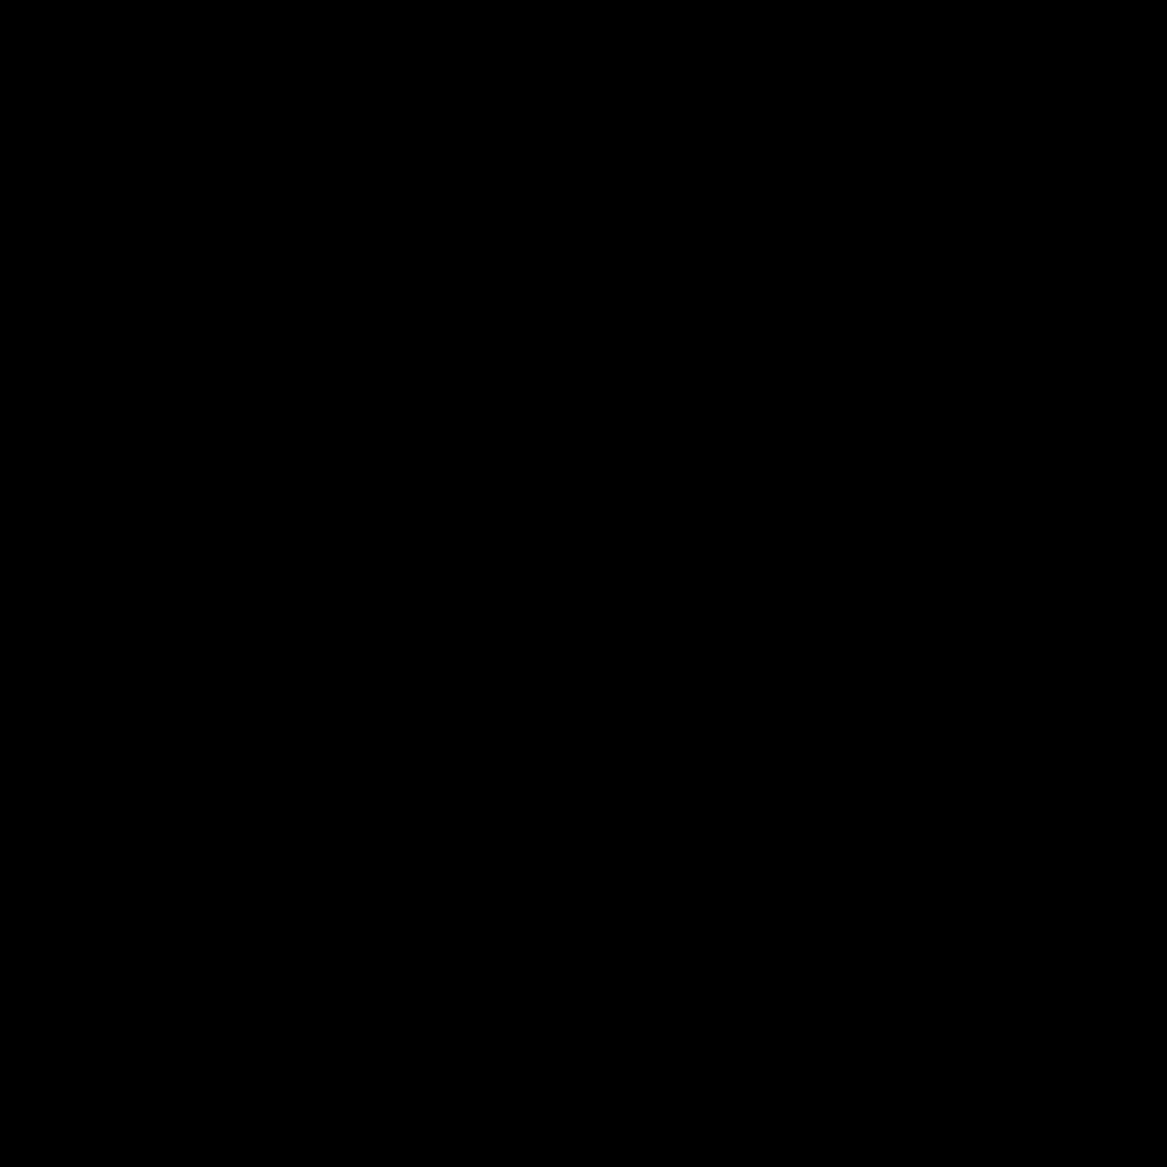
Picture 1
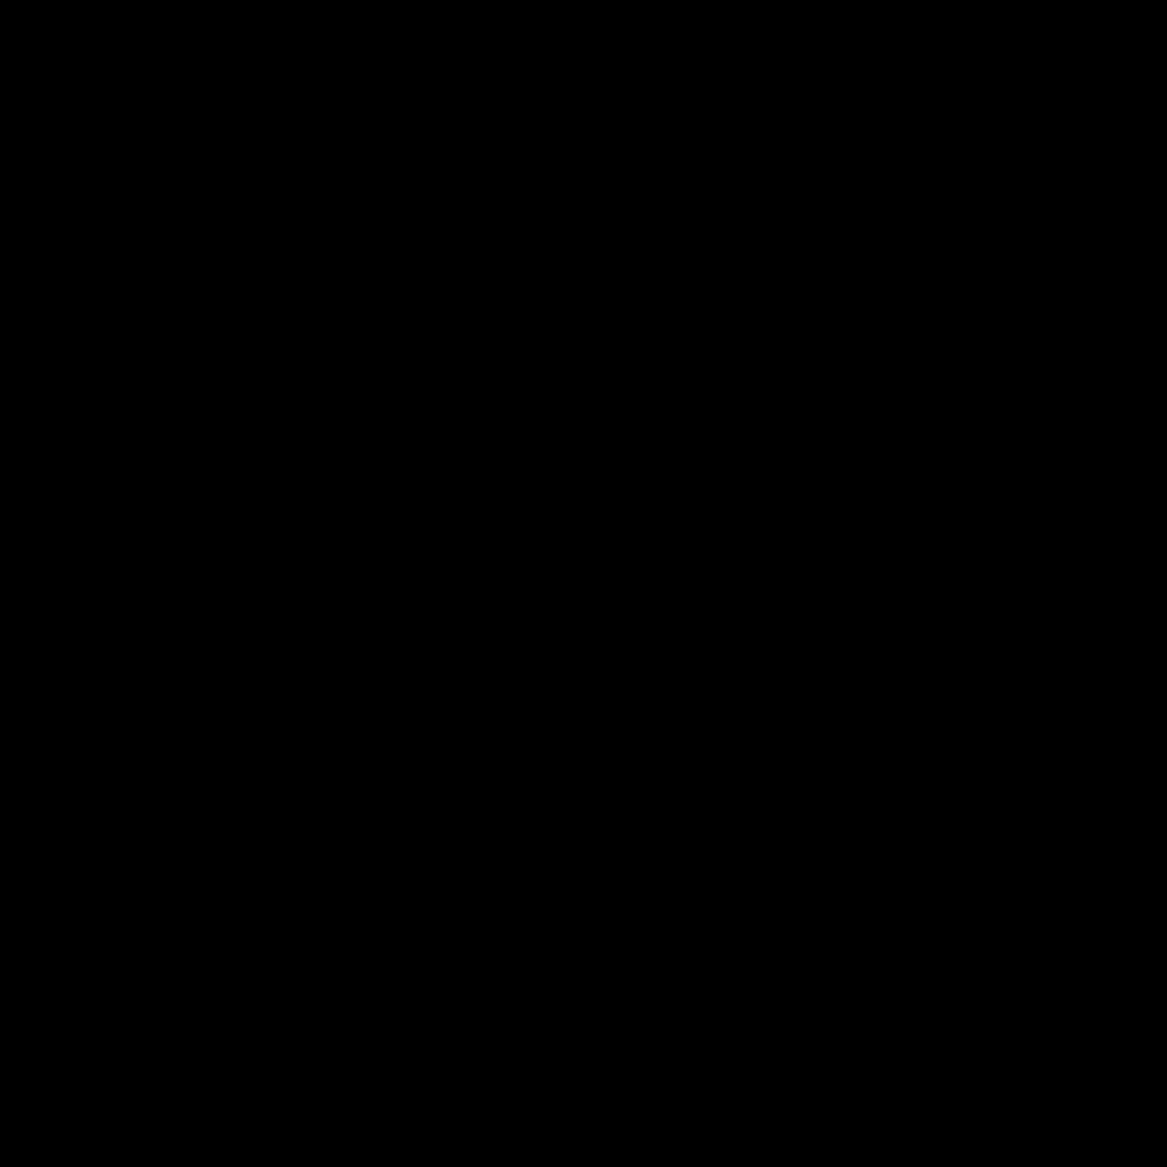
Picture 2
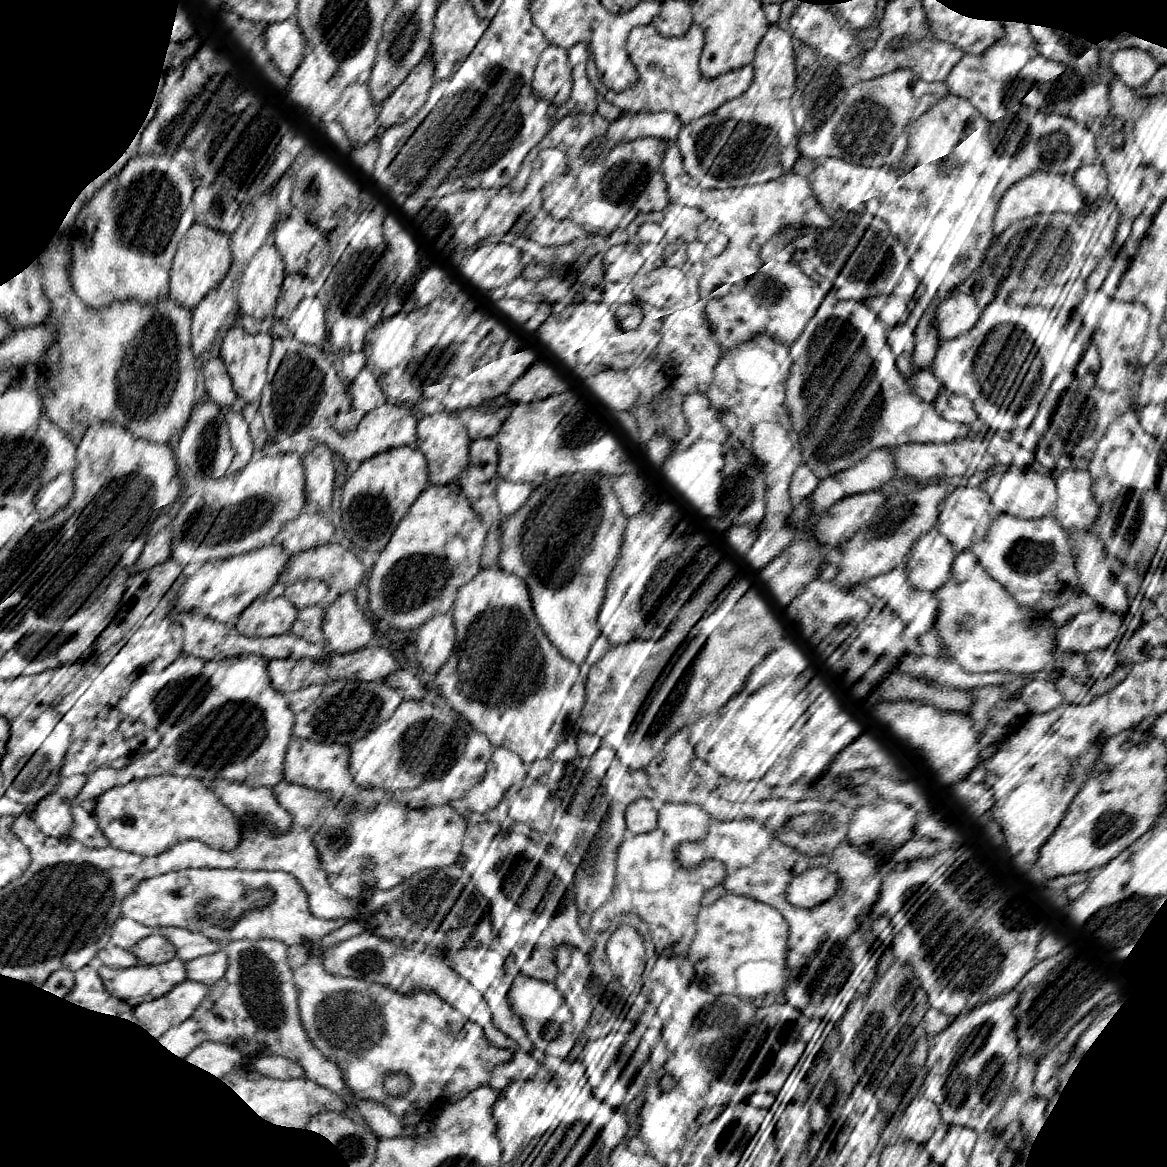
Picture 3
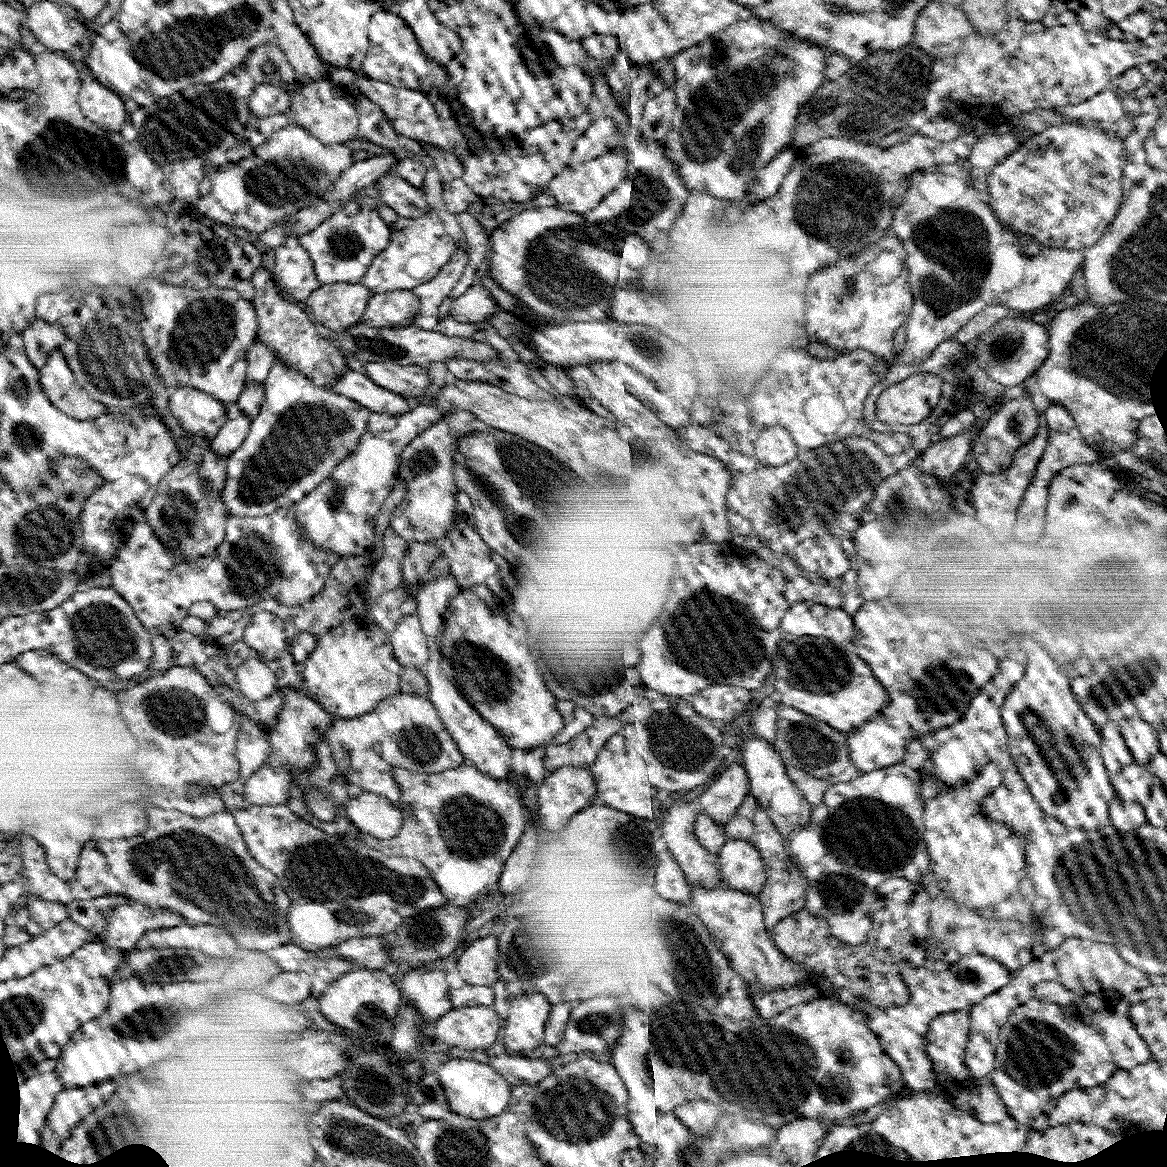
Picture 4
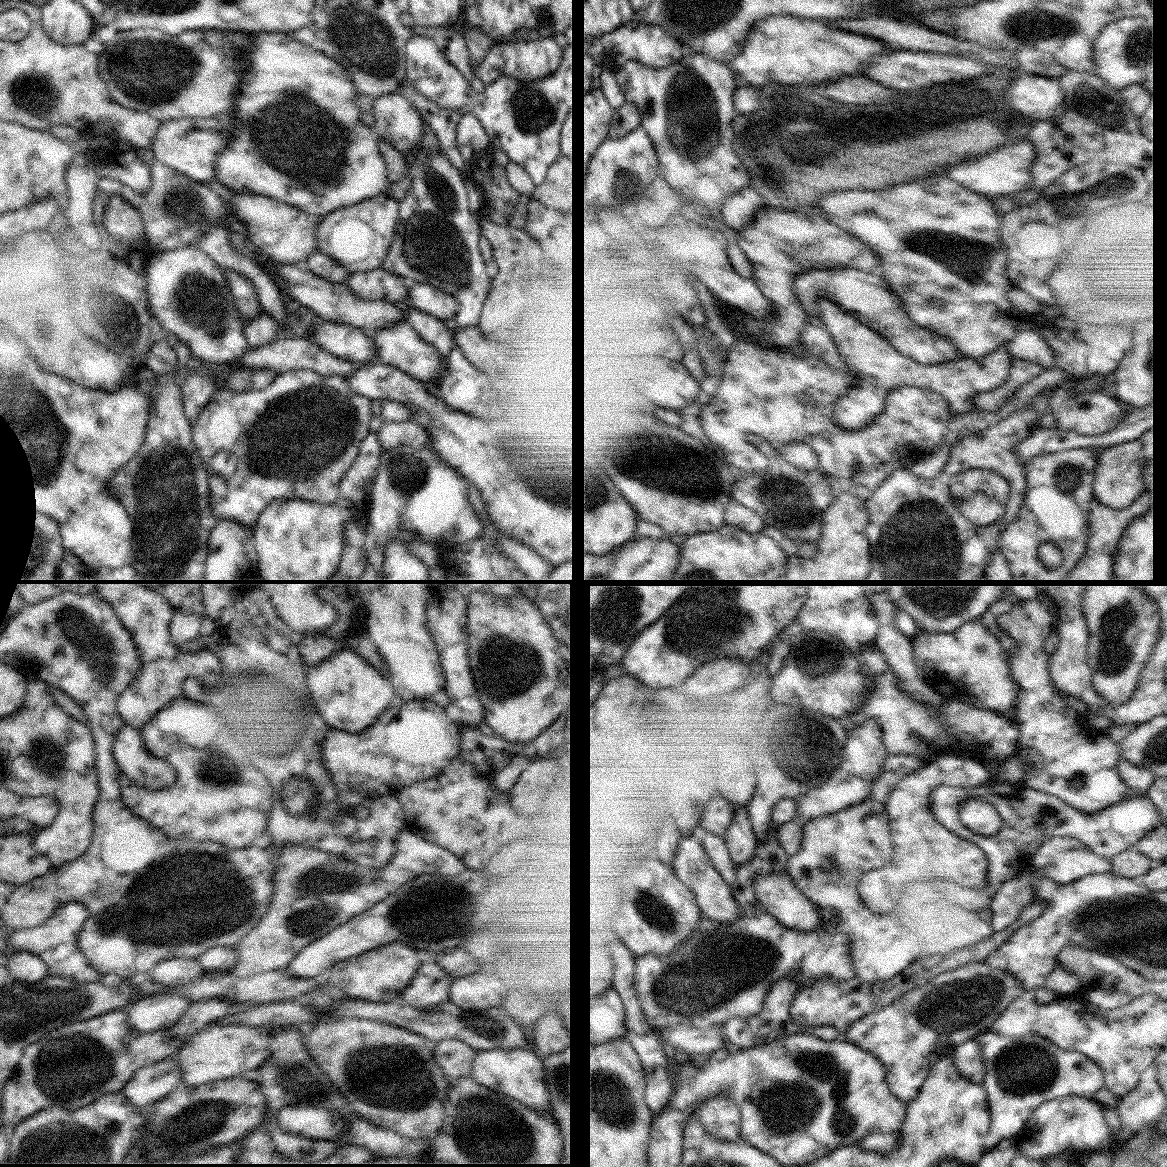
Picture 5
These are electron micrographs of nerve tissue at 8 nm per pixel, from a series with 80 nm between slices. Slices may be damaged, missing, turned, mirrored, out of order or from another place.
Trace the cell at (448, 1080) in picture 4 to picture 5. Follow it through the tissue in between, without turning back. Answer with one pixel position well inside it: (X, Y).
(520, 1075)

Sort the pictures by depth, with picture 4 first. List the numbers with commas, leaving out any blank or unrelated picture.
4, 3, 5

